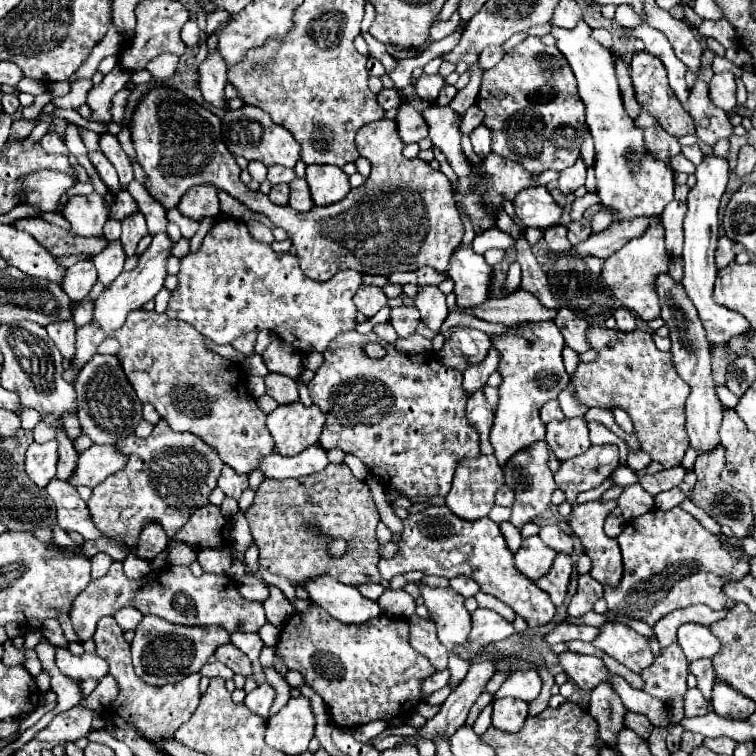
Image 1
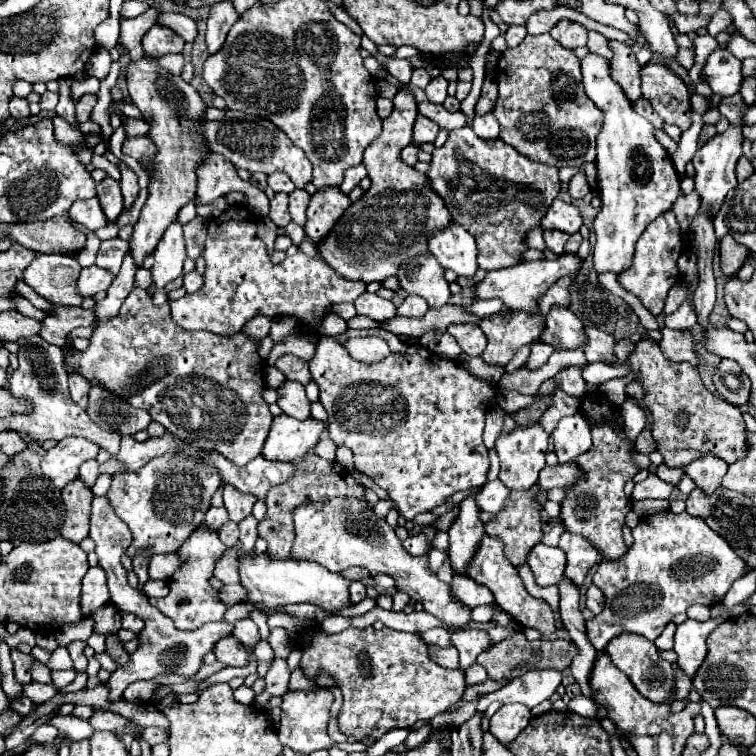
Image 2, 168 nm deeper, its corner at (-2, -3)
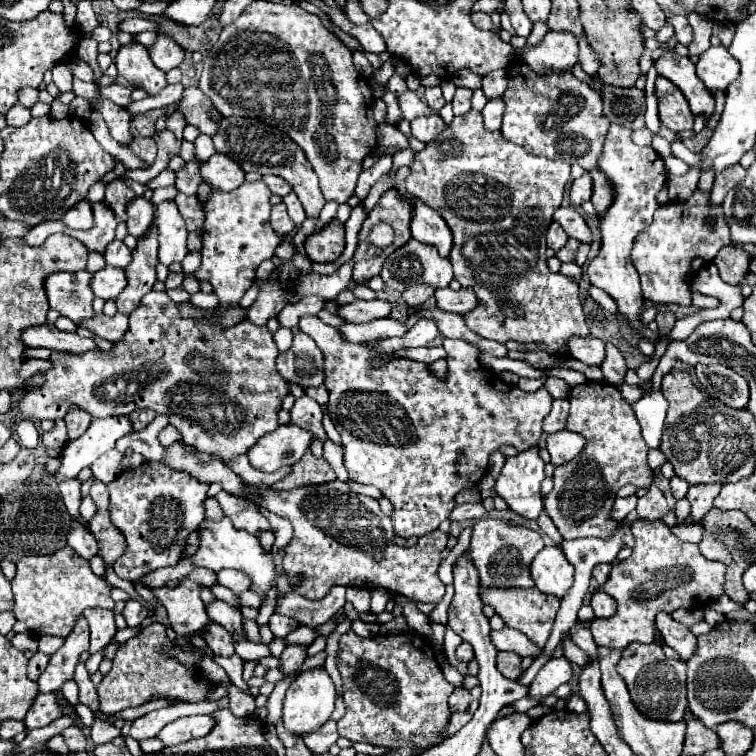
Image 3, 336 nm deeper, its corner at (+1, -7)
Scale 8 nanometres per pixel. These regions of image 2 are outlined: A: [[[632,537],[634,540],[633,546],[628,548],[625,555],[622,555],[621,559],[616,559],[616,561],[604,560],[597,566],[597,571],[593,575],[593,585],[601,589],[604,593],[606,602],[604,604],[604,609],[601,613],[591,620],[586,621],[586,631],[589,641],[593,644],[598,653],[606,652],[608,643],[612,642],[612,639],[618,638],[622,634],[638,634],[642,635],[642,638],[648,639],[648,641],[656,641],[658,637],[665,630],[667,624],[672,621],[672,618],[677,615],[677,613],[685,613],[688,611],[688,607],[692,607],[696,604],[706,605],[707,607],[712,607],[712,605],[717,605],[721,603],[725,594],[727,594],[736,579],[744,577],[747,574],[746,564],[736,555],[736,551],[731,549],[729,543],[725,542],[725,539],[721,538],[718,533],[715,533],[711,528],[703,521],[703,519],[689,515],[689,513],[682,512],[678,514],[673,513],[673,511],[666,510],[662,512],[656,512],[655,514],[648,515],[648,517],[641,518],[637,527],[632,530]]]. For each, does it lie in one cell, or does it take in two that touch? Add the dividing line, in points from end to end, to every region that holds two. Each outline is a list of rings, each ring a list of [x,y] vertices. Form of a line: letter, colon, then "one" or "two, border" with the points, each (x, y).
A: one

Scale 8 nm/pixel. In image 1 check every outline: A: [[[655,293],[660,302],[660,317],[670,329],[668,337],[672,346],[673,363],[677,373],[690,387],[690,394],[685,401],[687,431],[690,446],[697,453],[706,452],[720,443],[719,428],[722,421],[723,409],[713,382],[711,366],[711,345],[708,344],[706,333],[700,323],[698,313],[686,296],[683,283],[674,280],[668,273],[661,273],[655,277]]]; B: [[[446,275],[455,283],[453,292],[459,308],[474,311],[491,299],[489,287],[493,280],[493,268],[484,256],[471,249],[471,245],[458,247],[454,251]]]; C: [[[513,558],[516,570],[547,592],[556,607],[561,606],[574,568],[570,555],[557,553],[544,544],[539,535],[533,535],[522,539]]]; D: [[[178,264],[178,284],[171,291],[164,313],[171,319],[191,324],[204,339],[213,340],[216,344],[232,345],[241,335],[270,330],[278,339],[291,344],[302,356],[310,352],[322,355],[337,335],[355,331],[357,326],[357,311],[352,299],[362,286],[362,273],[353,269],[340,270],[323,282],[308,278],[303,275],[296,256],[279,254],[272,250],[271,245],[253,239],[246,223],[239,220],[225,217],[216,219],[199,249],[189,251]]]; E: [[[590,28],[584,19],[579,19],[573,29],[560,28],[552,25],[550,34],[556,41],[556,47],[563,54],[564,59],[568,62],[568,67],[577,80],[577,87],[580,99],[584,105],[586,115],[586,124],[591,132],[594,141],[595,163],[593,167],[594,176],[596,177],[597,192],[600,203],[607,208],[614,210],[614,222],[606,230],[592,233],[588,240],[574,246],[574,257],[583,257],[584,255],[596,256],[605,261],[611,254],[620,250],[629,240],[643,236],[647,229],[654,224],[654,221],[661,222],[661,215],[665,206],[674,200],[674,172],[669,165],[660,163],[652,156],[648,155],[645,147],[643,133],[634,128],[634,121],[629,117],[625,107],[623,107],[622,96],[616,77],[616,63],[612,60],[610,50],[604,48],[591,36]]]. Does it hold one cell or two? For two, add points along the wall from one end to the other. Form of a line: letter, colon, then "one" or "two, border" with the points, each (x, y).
A: one
B: one
C: two, border (558, 553), (546, 572), (535, 581)
D: one
E: two, border (659, 215), (628, 217), (614, 221)

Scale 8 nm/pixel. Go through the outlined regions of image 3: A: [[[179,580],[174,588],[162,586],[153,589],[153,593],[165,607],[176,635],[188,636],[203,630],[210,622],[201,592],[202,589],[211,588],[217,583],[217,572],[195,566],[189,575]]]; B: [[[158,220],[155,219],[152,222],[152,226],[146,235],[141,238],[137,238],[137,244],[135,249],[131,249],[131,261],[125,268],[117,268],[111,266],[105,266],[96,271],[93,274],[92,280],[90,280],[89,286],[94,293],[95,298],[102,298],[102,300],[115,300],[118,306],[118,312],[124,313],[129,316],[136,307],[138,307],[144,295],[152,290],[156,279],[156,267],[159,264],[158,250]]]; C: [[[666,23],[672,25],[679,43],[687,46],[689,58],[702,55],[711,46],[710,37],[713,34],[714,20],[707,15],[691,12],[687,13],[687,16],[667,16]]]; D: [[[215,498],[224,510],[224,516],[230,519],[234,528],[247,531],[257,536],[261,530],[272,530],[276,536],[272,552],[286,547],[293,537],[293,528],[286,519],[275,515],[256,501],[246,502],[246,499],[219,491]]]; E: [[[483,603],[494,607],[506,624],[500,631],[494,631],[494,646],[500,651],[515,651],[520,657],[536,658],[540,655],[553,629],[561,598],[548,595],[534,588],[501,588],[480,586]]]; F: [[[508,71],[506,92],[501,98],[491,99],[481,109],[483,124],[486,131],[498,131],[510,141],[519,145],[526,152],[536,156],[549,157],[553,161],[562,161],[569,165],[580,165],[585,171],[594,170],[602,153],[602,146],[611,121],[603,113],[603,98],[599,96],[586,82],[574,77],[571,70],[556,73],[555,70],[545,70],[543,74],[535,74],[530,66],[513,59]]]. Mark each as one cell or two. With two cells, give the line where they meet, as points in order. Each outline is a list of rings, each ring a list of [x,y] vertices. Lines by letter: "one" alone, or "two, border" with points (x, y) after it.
A: one
B: two, border (123, 268), (126, 284), (115, 299)
C: two, border (687, 16), (687, 21), (692, 30), (692, 37), (687, 46)
D: two, border (253, 501), (252, 504), (272, 529)
E: two, border (506, 626), (523, 632), (541, 647)
F: two, border (501, 97), (504, 110), (499, 126), (500, 129)

